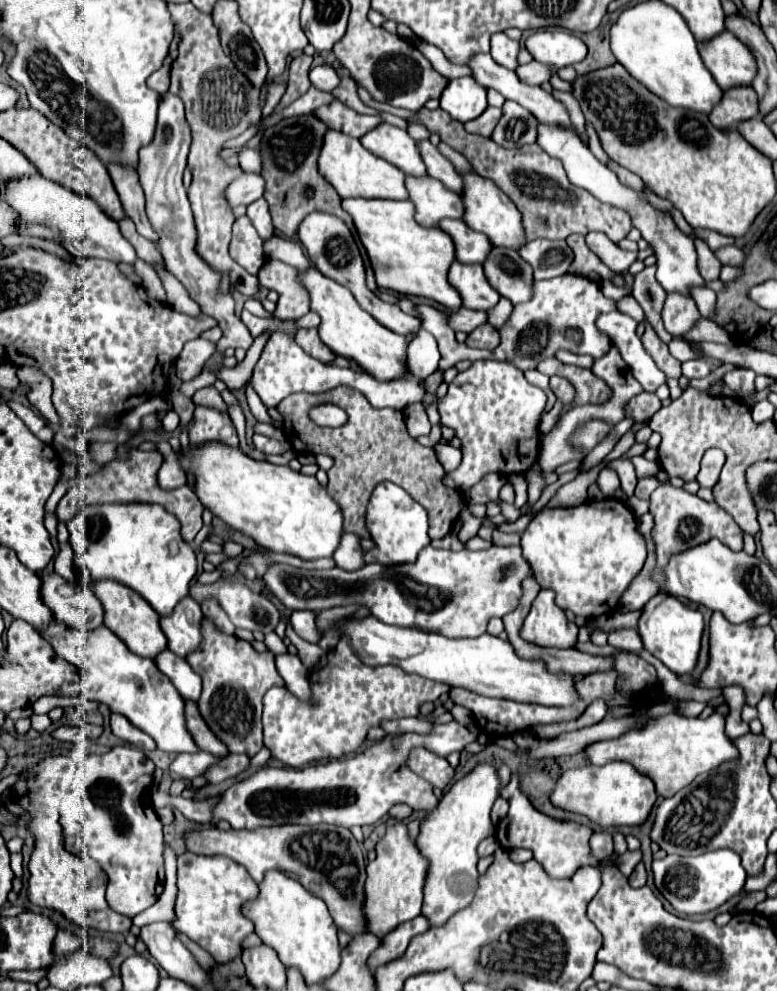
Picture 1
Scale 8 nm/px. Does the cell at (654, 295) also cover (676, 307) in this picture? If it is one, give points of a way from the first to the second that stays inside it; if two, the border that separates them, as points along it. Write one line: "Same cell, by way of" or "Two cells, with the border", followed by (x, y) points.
Two cells, with the border (668, 294), (665, 305), (662, 309), (662, 317), (665, 328), (669, 331), (669, 334), (672, 334), (673, 338)

